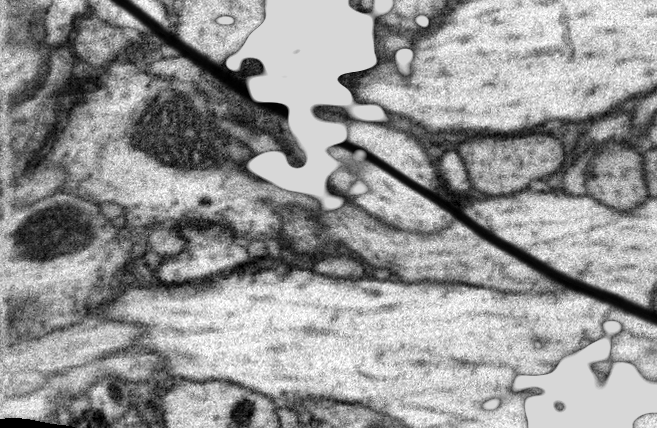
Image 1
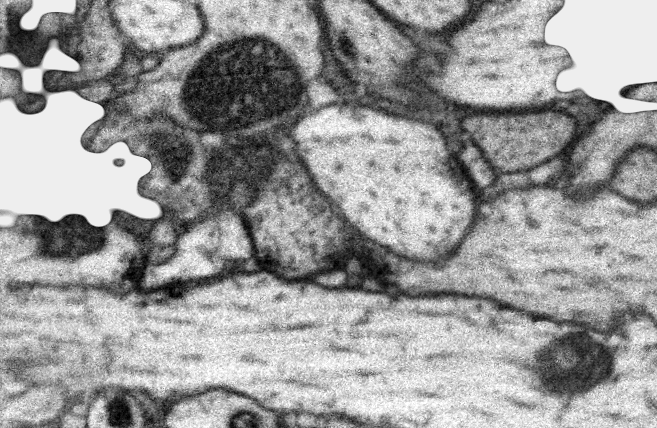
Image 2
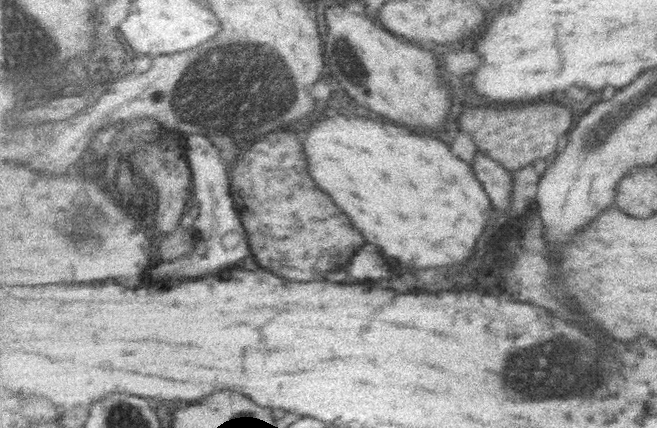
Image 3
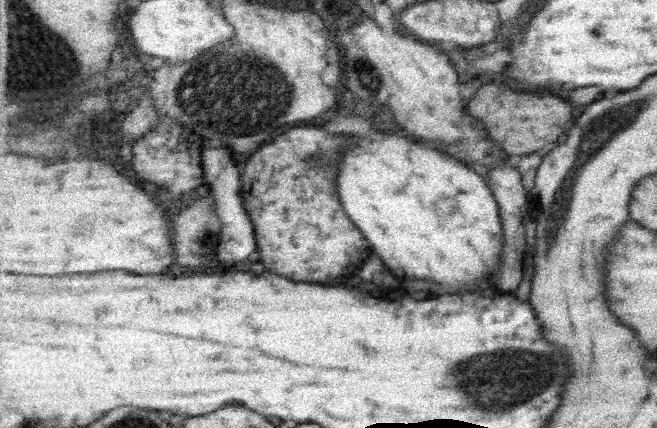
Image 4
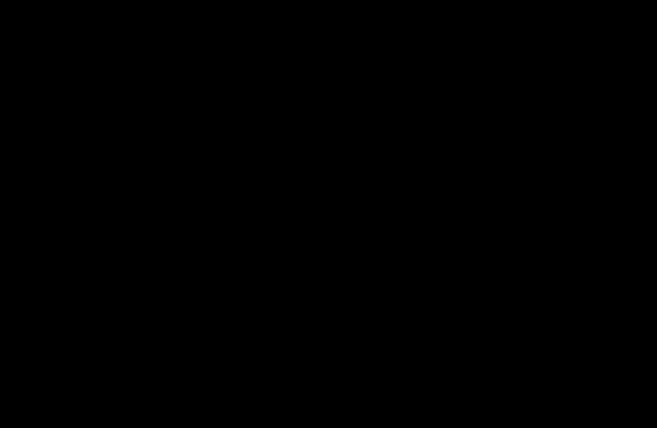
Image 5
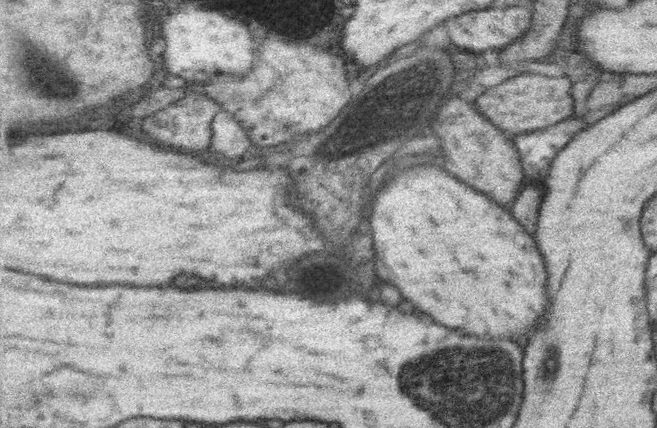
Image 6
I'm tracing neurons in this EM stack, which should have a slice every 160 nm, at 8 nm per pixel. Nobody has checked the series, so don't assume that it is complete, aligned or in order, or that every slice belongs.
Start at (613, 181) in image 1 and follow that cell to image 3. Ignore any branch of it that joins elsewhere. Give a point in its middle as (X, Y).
(643, 194)

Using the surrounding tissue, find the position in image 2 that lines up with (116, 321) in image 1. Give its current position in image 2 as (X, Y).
(113, 328)

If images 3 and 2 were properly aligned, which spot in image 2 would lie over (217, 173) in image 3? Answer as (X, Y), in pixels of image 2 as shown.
(223, 176)

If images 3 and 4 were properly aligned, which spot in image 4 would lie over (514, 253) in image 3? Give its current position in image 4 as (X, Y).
(515, 255)

